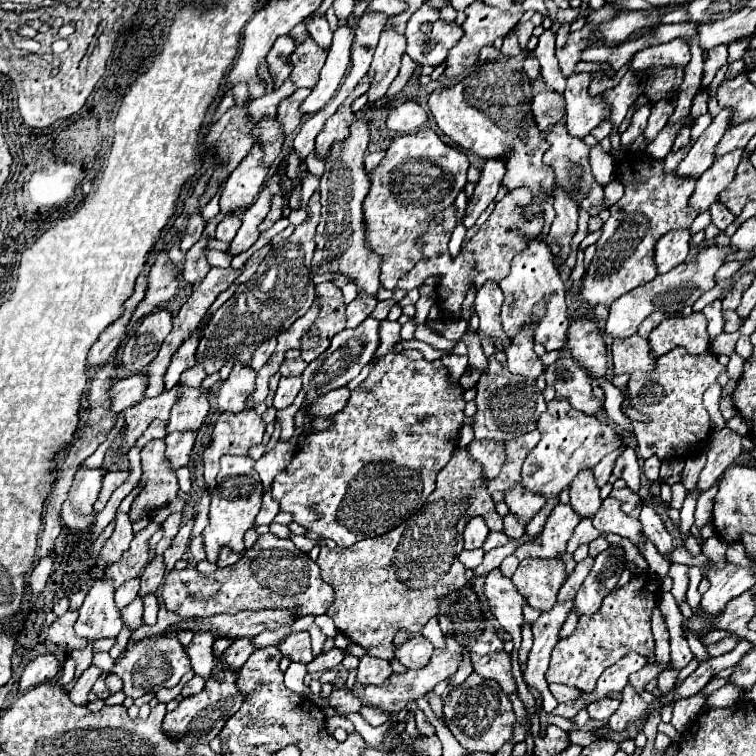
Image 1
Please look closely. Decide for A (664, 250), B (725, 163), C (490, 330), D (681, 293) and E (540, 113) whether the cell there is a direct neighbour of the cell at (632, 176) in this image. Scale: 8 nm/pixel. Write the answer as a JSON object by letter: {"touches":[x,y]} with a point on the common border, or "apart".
{"A":{"touches":[658,240]},"B":{"touches":[691,196]},"C":"apart","D":{"touches":[632,289]},"E":"apart"}

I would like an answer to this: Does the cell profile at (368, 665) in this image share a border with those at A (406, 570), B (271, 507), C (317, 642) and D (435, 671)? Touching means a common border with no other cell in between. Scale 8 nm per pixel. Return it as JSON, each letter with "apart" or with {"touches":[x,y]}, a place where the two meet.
{"A":{"touches":[378,657]},"B":"apart","C":"apart","D":{"touches":[380,684]}}

